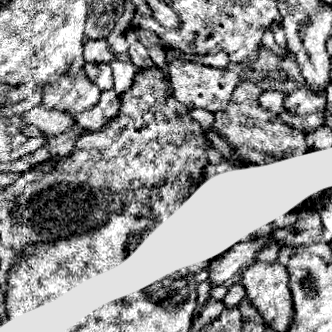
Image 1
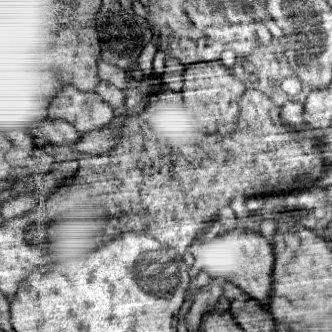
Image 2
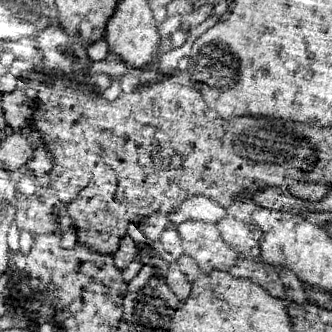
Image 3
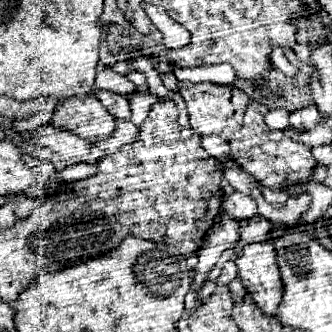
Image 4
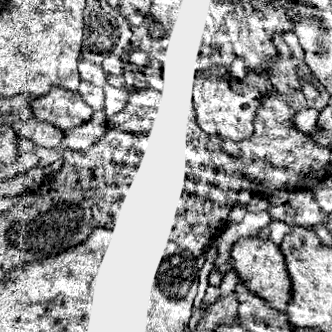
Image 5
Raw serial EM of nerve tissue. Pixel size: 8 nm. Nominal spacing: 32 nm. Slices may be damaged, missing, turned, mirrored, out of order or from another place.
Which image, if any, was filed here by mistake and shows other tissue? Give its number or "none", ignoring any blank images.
none

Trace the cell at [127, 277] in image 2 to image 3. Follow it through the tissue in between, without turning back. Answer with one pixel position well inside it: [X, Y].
[289, 45]

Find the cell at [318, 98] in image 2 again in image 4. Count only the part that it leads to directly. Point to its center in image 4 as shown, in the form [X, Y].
[302, 120]

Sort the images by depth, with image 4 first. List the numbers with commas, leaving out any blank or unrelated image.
4, 1, 5, 3, 2

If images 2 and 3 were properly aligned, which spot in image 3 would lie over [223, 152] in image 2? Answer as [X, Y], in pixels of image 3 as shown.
[101, 140]

